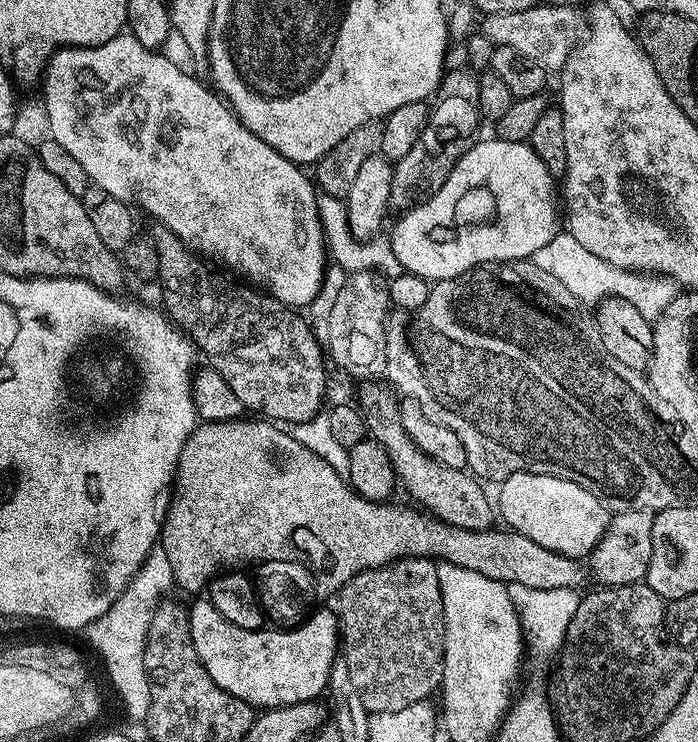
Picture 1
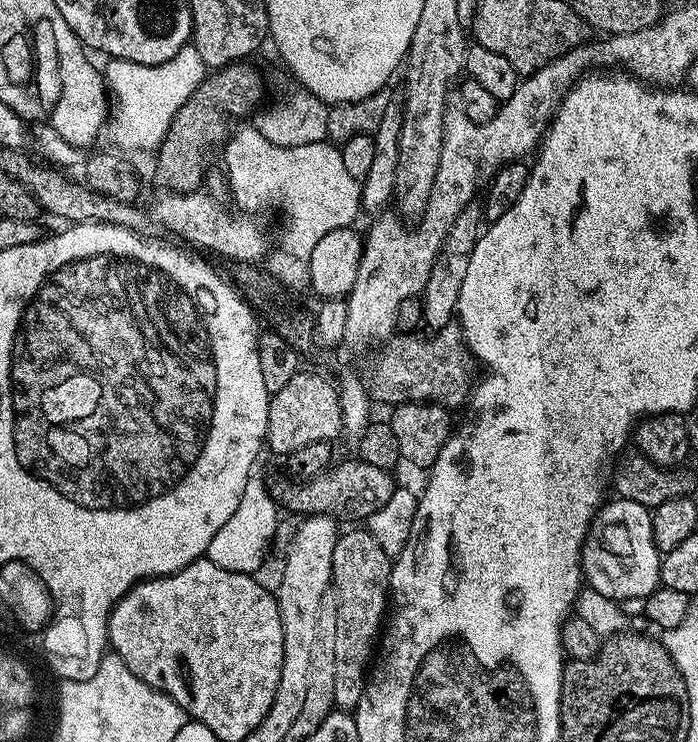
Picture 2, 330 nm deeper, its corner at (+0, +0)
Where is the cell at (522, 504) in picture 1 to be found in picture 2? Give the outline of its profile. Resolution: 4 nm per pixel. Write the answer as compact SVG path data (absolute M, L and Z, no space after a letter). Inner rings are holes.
M610 500L601 503L596 509L596 517L588 528L588 536L580 551L582 576L587 587L598 590L598 594L606 594L621 601L643 602L655 588L661 587L662 553L654 542L652 513L649 508L633 500Z

